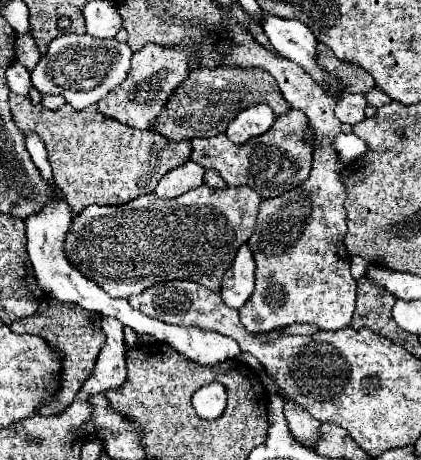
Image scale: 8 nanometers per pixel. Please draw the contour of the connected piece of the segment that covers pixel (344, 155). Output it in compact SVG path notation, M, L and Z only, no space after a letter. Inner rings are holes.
M337 134L331 140L331 146L337 152L339 162L343 162L343 164L349 164L349 162L357 160L361 154L365 154L365 144L355 134Z

